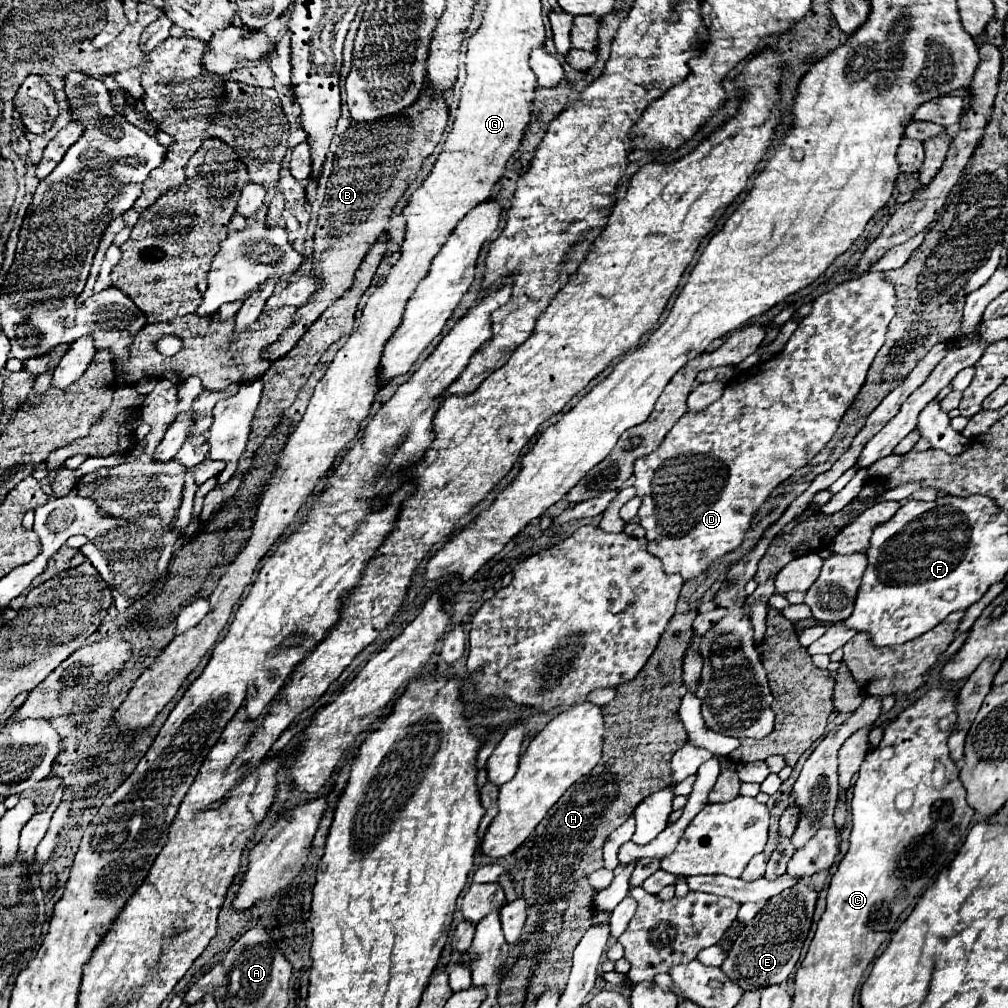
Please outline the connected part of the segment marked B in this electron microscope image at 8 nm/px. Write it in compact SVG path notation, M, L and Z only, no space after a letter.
M428 84L418 102L404 114L398 114L396 120L378 120L378 124L350 124L348 116L340 116L324 164L324 174L328 174L326 196L318 210L314 234L312 276L316 278L316 290L310 300L296 310L292 326L282 332L282 336L270 348L262 350L264 360L274 362L284 358L314 324L314 320L350 288L358 264L372 248L374 240L382 234L392 208L402 198L404 190L416 182L422 162L440 142L446 120L446 102L440 96L430 98Z

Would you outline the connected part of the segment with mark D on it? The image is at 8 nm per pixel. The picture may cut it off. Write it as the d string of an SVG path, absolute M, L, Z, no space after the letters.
M870 272L864 276L858 276L854 280L846 280L842 284L838 284L836 288L832 288L830 292L818 296L812 304L812 312L800 322L798 330L790 336L788 344L784 346L784 350L766 360L760 362L760 372L744 372L736 378L730 380L730 384L724 388L724 394L710 406L706 406L704 410L698 412L686 412L674 426L672 430L666 434L666 438L662 440L660 448L654 450L652 454L640 458L634 466L634 488L636 488L636 496L642 498L642 506L638 512L640 524L646 528L646 540L648 540L648 552L654 554L656 558L662 560L662 566L666 572L678 572L684 580L690 580L694 576L698 576L700 572L704 572L716 558L732 552L734 548L738 548L744 540L746 530L750 528L750 520L754 516L754 512L758 510L758 506L768 498L768 494L786 478L790 478L798 468L802 468L804 464L808 464L834 436L842 416L846 414L846 410L850 408L850 404L854 402L854 398L858 396L862 384L866 382L866 374L868 368L876 356L876 352L884 346L886 342L886 330L890 320L896 316L896 296L894 296L894 288L890 288L890 284L886 284L886 280L882 280L882 272Z

